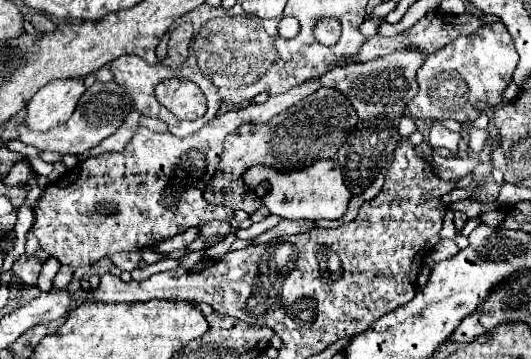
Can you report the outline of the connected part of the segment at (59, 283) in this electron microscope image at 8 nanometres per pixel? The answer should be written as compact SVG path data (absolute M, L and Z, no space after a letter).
M61 267L53 281L53 289L67 289L71 283L71 275L73 275L73 271L69 267Z

